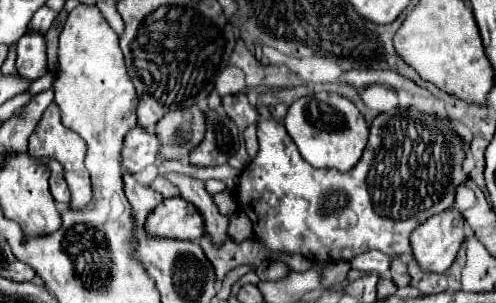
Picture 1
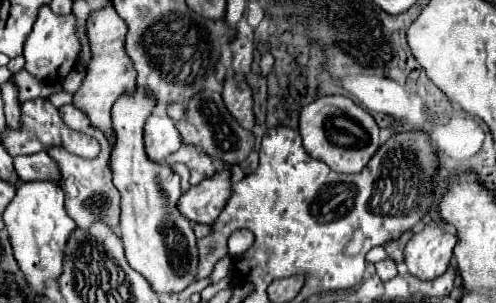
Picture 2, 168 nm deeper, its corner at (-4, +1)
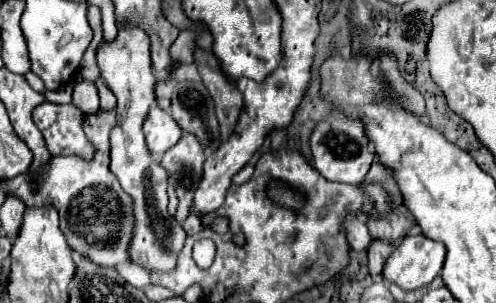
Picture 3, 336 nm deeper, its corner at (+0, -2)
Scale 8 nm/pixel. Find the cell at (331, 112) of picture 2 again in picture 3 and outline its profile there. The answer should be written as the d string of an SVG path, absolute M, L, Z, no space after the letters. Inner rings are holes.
M332 113L330 117L322 119L310 139L310 149L314 155L314 167L328 179L348 185L364 183L364 177L374 161L374 153L370 143L364 135L364 127L356 119L348 119L342 113Z

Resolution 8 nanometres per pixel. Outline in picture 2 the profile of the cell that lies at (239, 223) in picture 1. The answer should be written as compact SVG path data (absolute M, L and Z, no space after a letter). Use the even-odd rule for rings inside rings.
M236 230L228 238L228 254L232 258L242 256L252 246L252 242L254 242L254 234L250 230Z

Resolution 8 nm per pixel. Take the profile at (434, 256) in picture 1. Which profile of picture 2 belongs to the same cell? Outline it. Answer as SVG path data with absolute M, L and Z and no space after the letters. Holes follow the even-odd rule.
M426 224L406 244L404 264L420 280L434 280L448 270L456 244L458 236L454 228L446 224Z

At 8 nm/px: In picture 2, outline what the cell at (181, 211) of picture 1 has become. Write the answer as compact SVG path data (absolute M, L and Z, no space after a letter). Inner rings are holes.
M224 168L224 170L216 172L214 178L208 178L204 182L200 182L198 186L192 186L178 200L180 214L194 224L212 224L218 218L218 214L222 212L230 192L232 192L228 178L230 178L230 174Z

